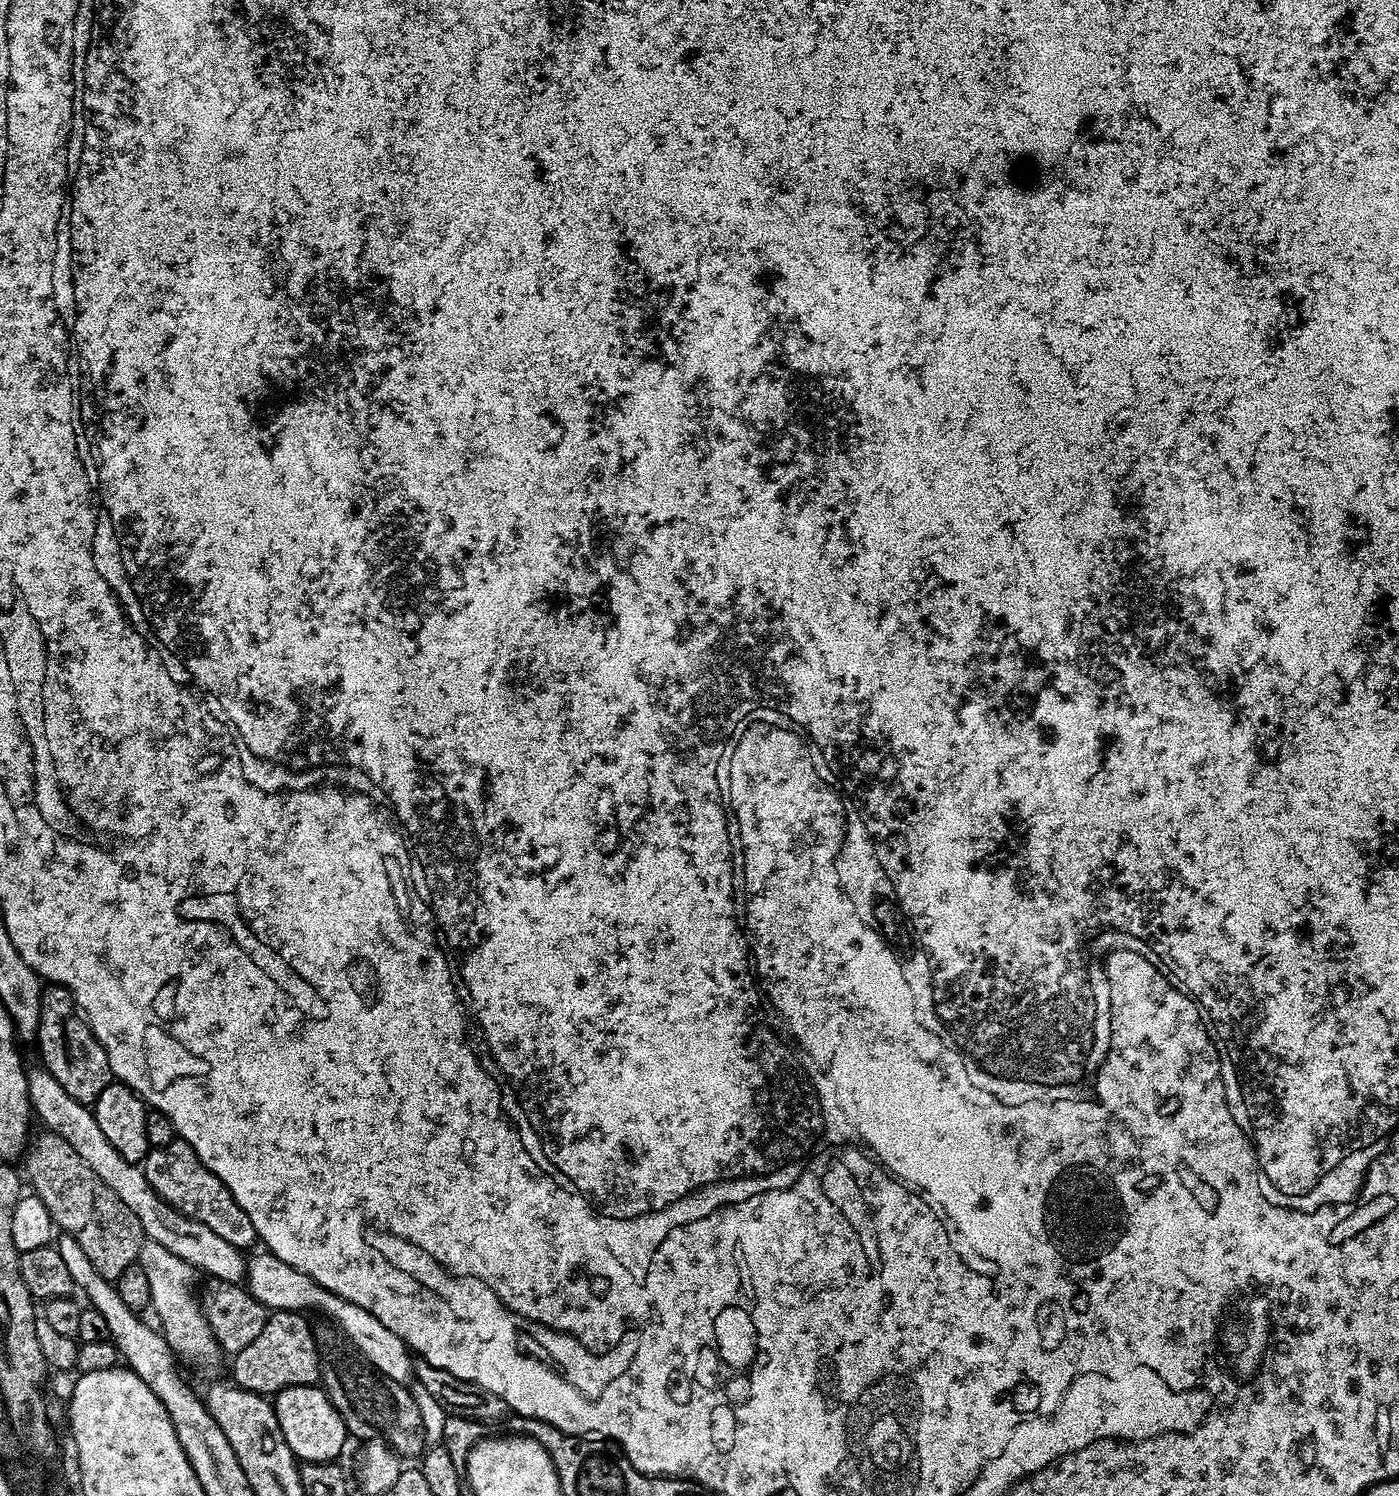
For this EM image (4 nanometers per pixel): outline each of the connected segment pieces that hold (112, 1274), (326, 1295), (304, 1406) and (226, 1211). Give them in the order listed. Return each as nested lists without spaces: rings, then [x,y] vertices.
[[[47,1130],[31,1141],[27,1149],[28,1176],[32,1179],[31,1191],[50,1210],[53,1225],[63,1233],[73,1236],[98,1274],[114,1282],[126,1270],[126,1266],[137,1263],[140,1249],[146,1237],[138,1218],[127,1208],[126,1202],[78,1158],[78,1153],[58,1134]]]
[[[267,1250],[260,1252],[254,1257],[250,1256],[246,1264],[248,1289],[256,1301],[272,1312],[318,1310],[330,1318],[329,1321],[339,1328],[356,1350],[388,1378],[393,1378],[402,1385],[407,1385],[413,1379],[414,1360],[407,1344],[392,1330],[387,1330],[378,1318],[375,1318],[368,1310],[354,1306],[349,1300],[328,1291],[308,1275],[290,1266],[289,1263],[282,1262],[271,1252]]]
[[[299,1384],[283,1388],[281,1392],[275,1393],[274,1407],[278,1426],[282,1426],[282,1438],[286,1438],[297,1461],[310,1464],[335,1461],[336,1455],[343,1450],[344,1443],[350,1440],[350,1433],[344,1426],[344,1419],[328,1399],[328,1394],[323,1387]]]
[[[172,1138],[161,1148],[153,1147],[142,1161],[142,1176],[166,1203],[172,1204],[184,1216],[210,1226],[214,1234],[226,1238],[226,1242],[234,1247],[248,1250],[252,1243],[257,1243],[254,1222],[250,1222],[246,1210],[238,1206],[234,1194],[230,1194],[227,1186],[202,1163],[195,1150],[184,1140]]]

